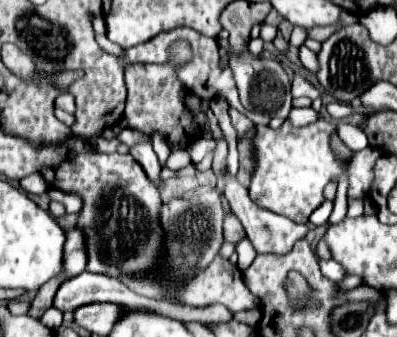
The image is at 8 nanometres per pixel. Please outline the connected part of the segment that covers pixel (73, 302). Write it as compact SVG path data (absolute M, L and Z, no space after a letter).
M83 272L81 276L75 276L69 282L61 284L55 294L53 306L61 312L73 312L73 308L79 308L83 304L93 304L93 302L115 302L115 304L127 304L145 310L149 308L155 310L157 306L155 300L143 298L131 292L129 288L125 288L121 280L111 276L91 274L91 272Z

